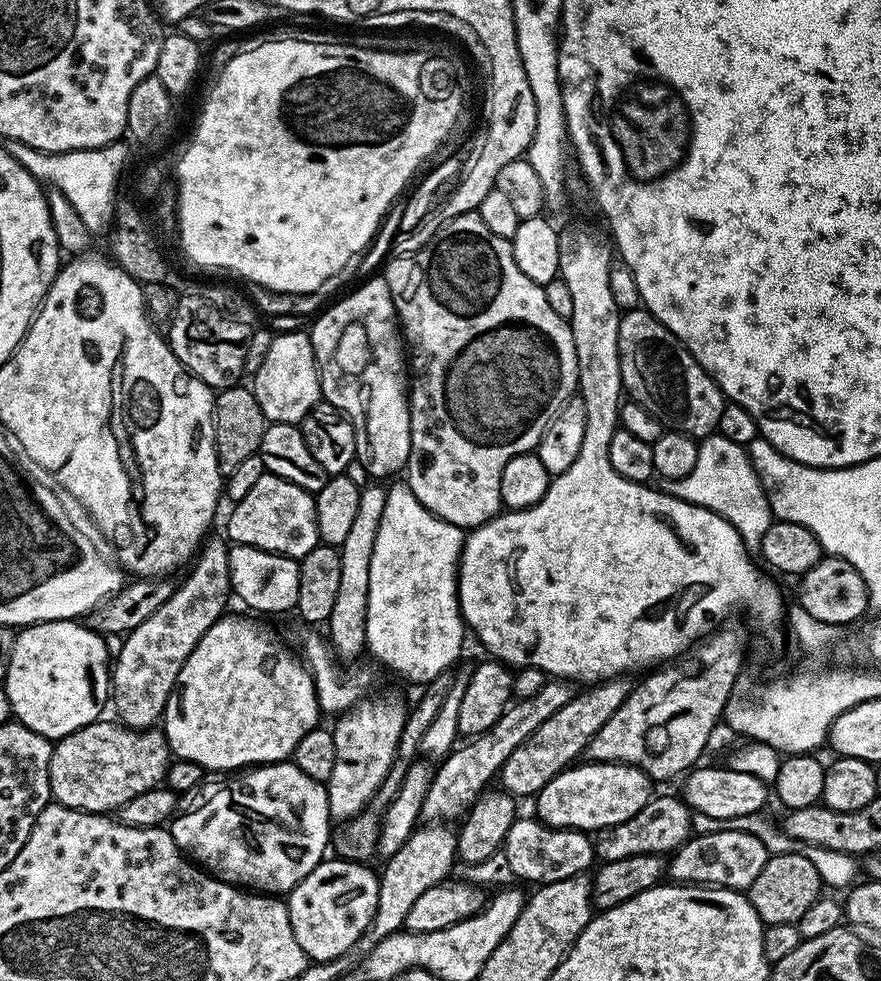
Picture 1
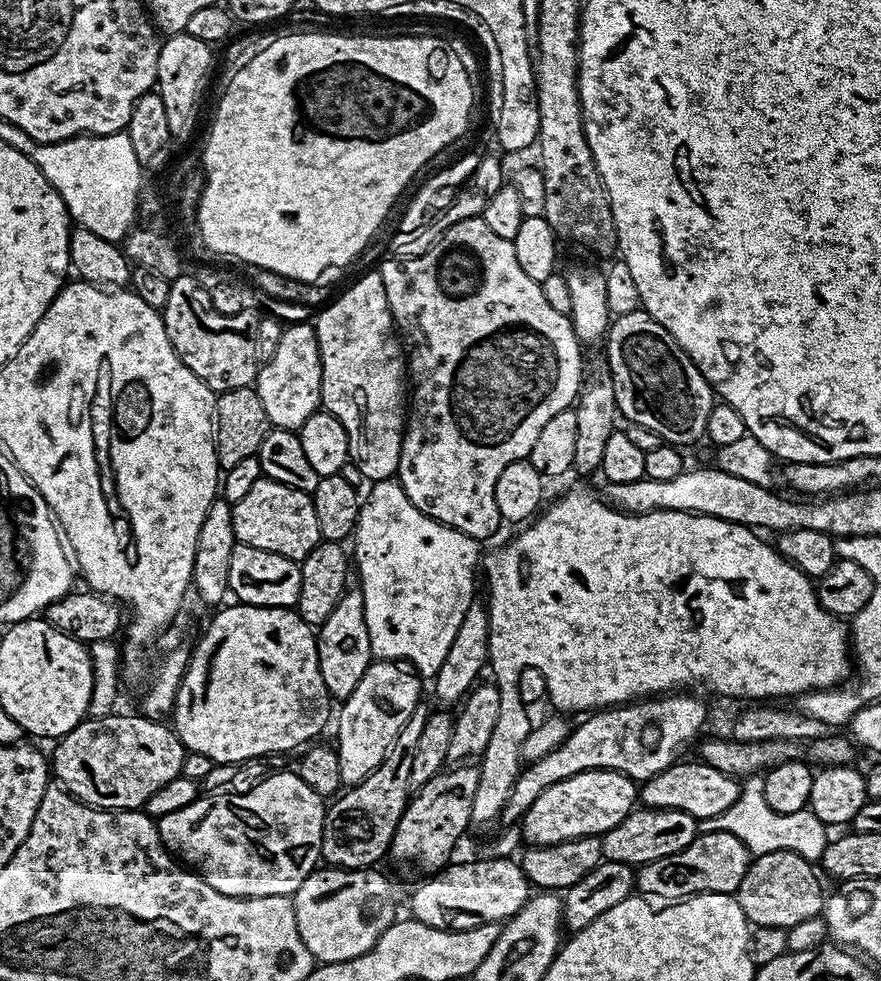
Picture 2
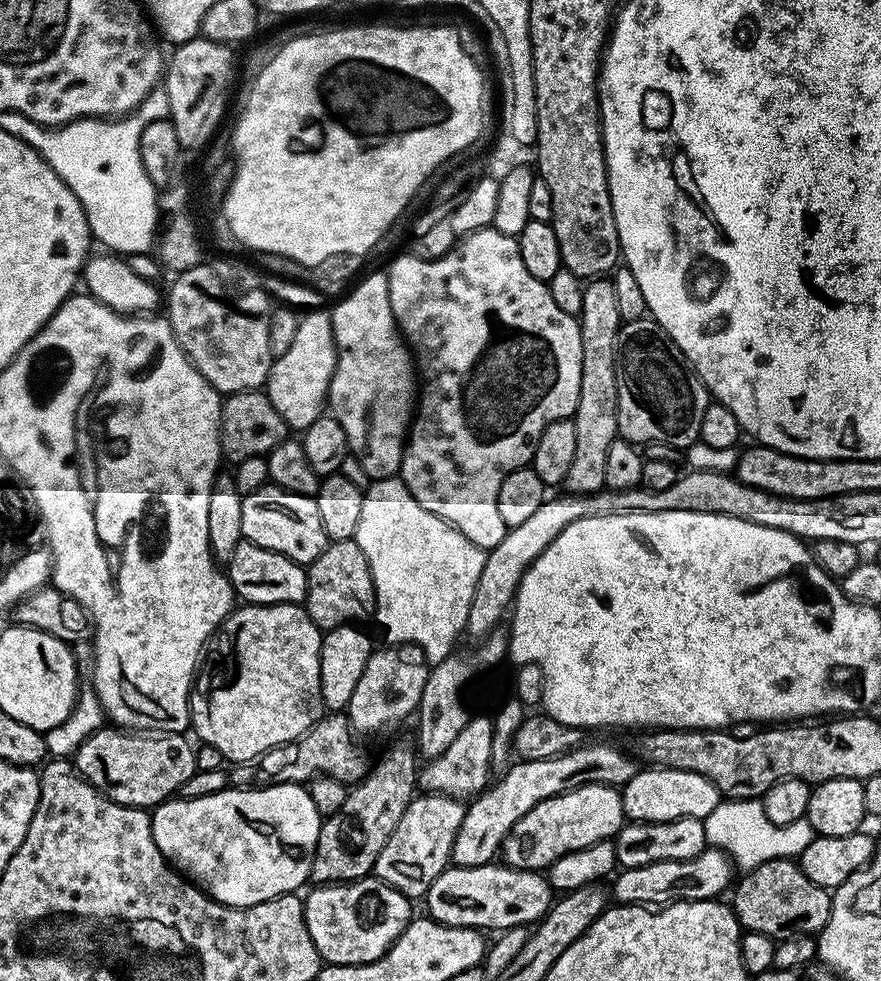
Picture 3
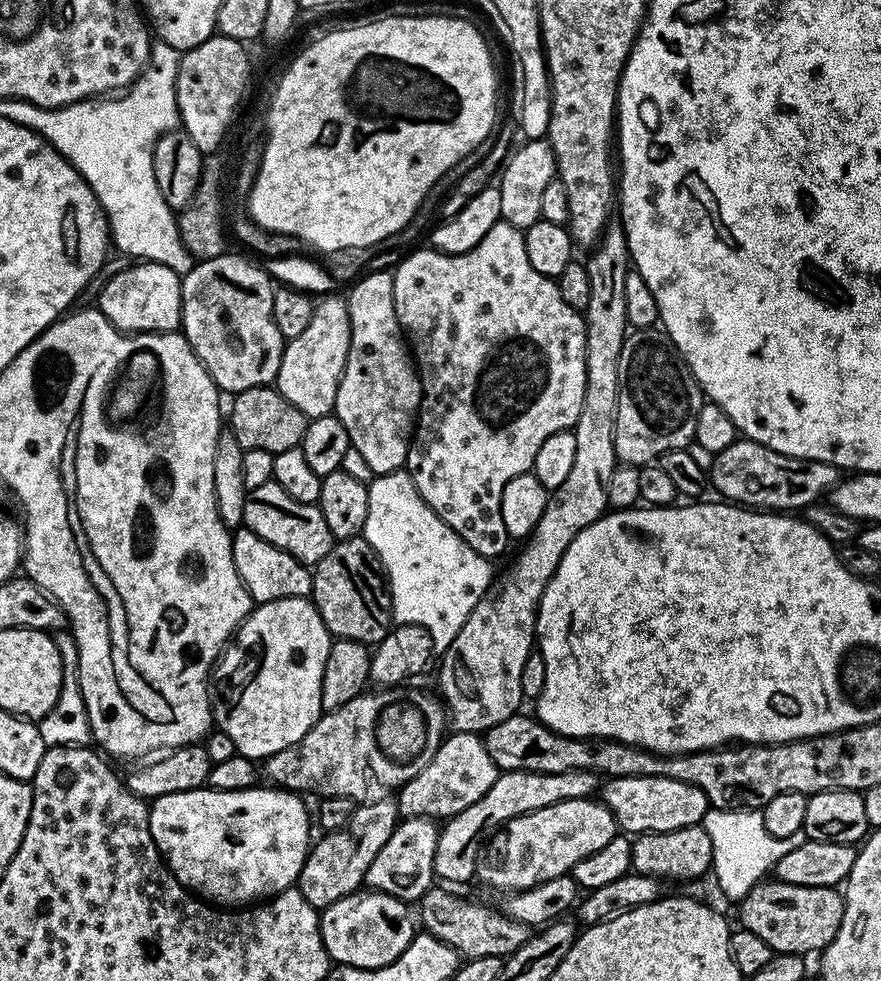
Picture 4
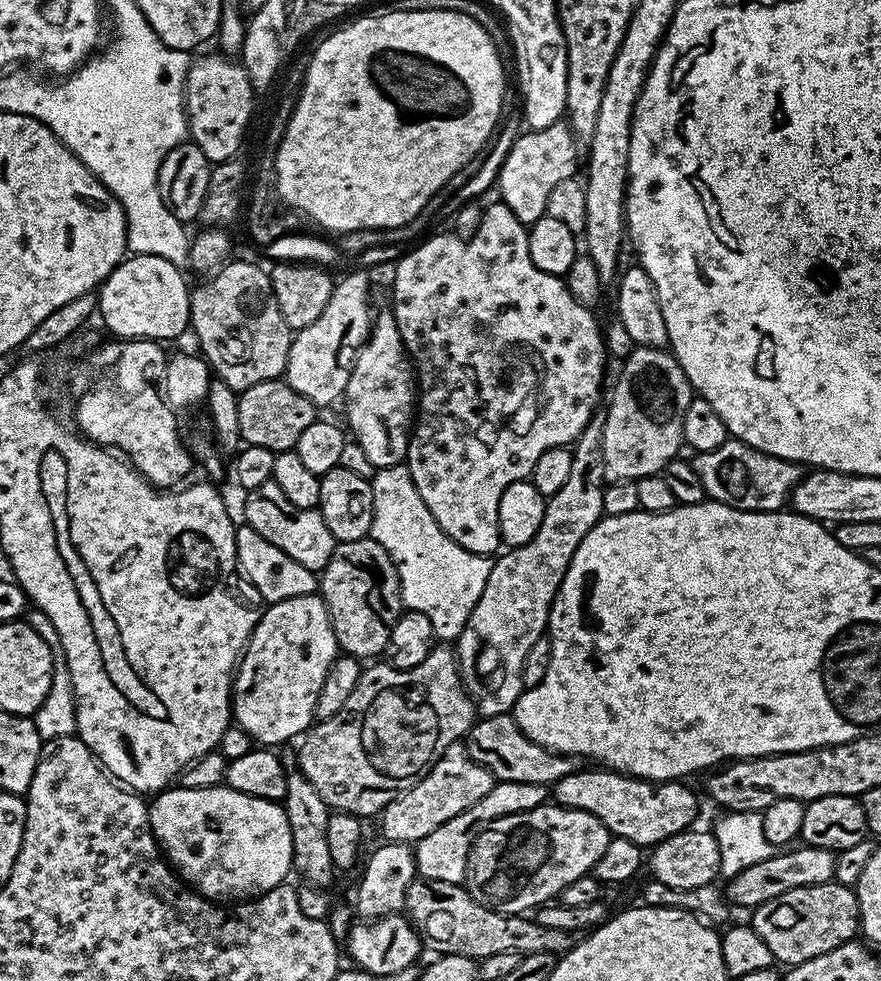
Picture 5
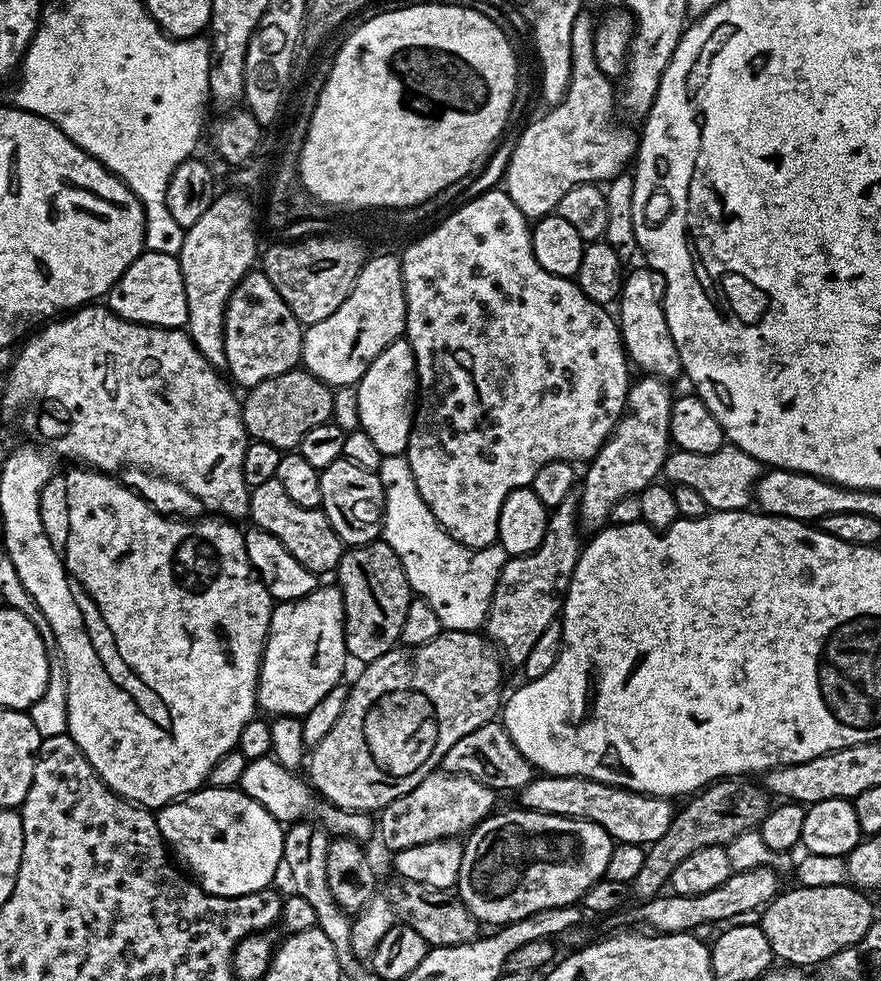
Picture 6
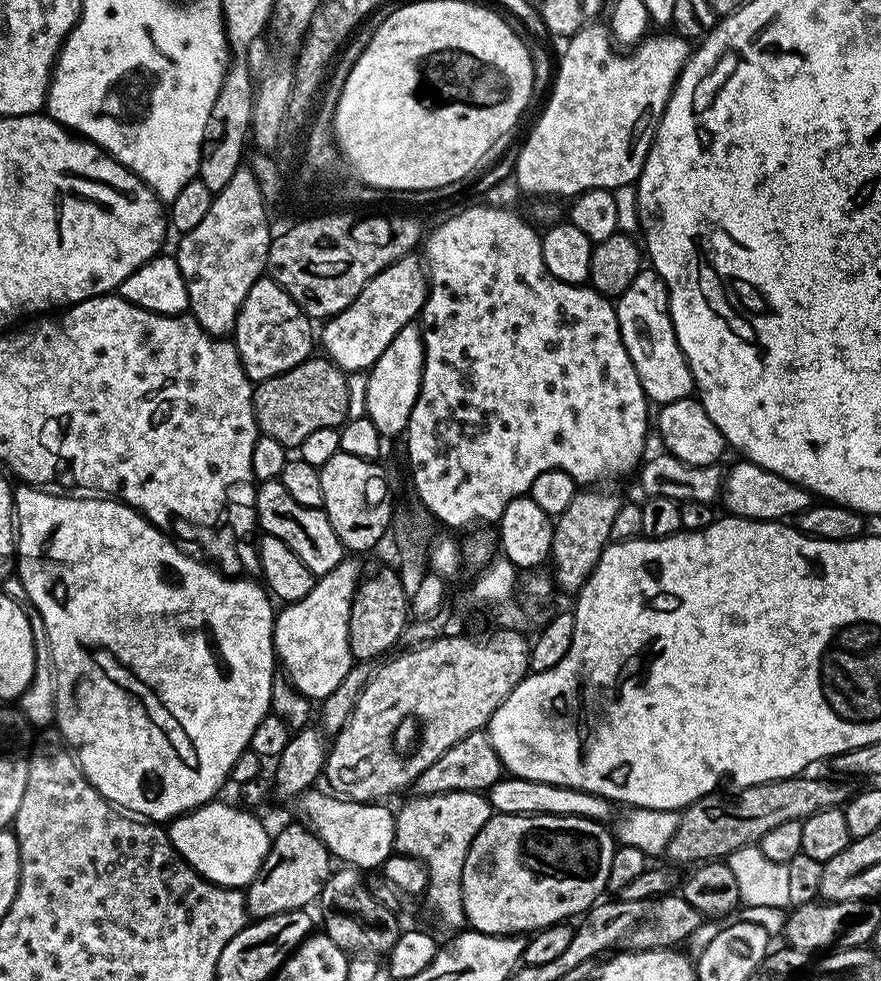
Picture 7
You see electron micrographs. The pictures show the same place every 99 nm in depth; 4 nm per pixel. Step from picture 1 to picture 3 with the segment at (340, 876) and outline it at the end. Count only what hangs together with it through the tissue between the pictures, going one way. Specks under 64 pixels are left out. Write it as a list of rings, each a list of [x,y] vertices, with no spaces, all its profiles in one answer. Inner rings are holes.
[[[375,878],[349,880],[343,884],[321,884],[313,889],[309,896],[303,897],[306,930],[310,930],[310,938],[321,961],[328,964],[369,964],[382,958],[382,954],[390,950],[392,943],[403,934],[409,920],[414,916],[413,901],[409,897]]]

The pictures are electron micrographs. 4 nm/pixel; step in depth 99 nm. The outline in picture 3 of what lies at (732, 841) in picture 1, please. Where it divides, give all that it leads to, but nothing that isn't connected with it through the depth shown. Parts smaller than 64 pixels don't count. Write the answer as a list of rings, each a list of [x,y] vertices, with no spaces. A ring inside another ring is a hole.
[[[708,846],[694,858],[650,862],[650,866],[634,866],[617,871],[610,884],[610,896],[620,906],[663,906],[678,900],[714,900],[723,897],[723,892],[727,893],[733,887],[732,872],[732,859],[721,848]]]

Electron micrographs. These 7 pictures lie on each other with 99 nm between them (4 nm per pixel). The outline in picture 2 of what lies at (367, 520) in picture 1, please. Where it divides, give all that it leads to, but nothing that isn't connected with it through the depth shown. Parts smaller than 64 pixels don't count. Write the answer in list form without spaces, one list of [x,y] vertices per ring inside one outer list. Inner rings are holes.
[[[352,586],[344,591],[338,606],[330,610],[330,618],[319,625],[316,632],[318,646],[318,666],[322,670],[322,682],[326,682],[326,690],[333,701],[343,702],[354,692],[363,674],[374,657],[370,650],[370,630],[366,630],[366,614],[364,613],[364,595],[359,587]]]

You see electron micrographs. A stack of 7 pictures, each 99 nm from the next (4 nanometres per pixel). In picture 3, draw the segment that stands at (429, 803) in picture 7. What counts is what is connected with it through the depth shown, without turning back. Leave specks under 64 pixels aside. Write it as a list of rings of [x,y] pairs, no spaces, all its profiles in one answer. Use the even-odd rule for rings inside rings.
[[[484,714],[473,716],[470,723],[438,754],[438,758],[427,761],[419,769],[418,784],[425,793],[433,796],[455,796],[457,798],[475,798],[488,787],[488,764],[493,763],[492,758],[492,725],[493,721],[484,717]]]

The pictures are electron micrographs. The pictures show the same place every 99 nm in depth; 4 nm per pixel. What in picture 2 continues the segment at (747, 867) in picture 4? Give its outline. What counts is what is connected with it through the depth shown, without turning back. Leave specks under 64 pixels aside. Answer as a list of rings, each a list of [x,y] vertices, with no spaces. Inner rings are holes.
[[[760,778],[749,779],[740,789],[738,802],[734,802],[730,810],[703,821],[702,828],[705,832],[734,834],[734,838],[745,844],[753,857],[770,854],[774,850],[790,850],[794,854],[802,854],[802,858],[816,862],[823,857],[830,839],[829,829],[810,810],[794,814],[778,814],[770,810],[766,803],[764,781]]]

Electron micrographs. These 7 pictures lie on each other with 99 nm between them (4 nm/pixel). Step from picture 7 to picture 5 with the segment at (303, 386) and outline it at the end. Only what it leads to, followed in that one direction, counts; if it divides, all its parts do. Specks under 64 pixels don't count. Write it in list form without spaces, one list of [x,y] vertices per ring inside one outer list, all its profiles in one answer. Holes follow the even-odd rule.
[[[283,379],[258,382],[258,386],[250,386],[245,392],[239,393],[238,397],[238,430],[240,431],[241,441],[244,444],[266,446],[266,450],[270,450],[271,452],[293,451],[298,438],[302,438],[302,433],[318,419],[317,405],[312,404],[310,398],[298,394],[298,390],[294,390]]]

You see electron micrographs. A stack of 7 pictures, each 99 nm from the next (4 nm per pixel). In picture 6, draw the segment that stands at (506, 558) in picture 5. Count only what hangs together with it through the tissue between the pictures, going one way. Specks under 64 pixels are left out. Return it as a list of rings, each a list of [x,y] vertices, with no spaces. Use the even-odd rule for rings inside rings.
[[[570,495],[549,511],[546,534],[542,534],[539,546],[525,556],[511,557],[502,566],[488,607],[486,635],[497,649],[502,650],[503,659],[509,665],[523,666],[526,654],[530,654],[534,642],[538,642],[542,630],[557,623],[564,607],[564,595],[568,593],[570,578],[582,551],[580,535],[578,500],[575,495]]]

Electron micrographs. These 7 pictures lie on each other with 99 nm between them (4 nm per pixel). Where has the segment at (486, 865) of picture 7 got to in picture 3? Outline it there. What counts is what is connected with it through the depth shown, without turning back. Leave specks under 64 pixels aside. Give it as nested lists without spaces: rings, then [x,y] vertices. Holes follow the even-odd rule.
[[[587,784],[569,792],[558,794],[554,798],[546,798],[538,806],[534,806],[506,834],[502,845],[502,860],[510,868],[530,868],[533,870],[547,869],[558,858],[570,854],[574,850],[582,850],[594,842],[612,840],[616,833],[624,827],[623,795],[610,784]]]

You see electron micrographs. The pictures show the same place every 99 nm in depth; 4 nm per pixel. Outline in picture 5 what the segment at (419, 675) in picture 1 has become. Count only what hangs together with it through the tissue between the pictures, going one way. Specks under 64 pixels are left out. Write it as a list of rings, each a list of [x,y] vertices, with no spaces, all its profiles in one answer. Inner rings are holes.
[[[407,463],[376,469],[372,477],[374,518],[371,539],[384,547],[400,579],[400,599],[409,613],[419,612],[432,623],[435,639],[452,642],[468,624],[474,602],[482,598],[492,560],[454,542],[438,526],[410,478]]]

